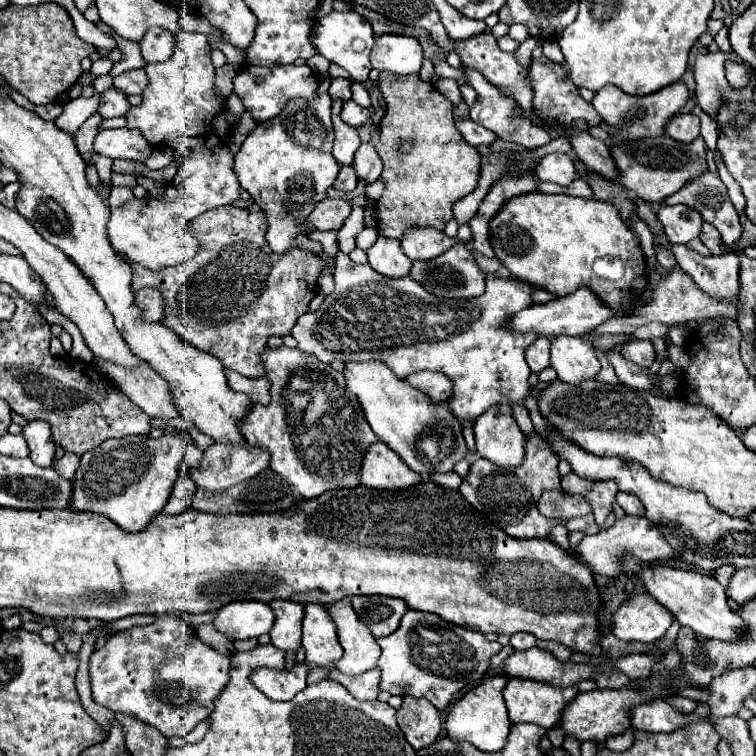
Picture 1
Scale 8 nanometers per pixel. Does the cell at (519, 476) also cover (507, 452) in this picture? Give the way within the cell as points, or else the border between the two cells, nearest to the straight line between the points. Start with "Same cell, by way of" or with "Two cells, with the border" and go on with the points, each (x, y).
Two cells, with the border (480, 457), (488, 459), (488, 461), (491, 461), (492, 463), (494, 463), (494, 465), (503, 468), (514, 468), (520, 466), (525, 455), (526, 436)

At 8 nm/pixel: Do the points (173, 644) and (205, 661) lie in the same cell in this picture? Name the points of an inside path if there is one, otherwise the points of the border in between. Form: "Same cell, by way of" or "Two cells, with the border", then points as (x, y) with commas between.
Same cell, by way of (197, 645)

